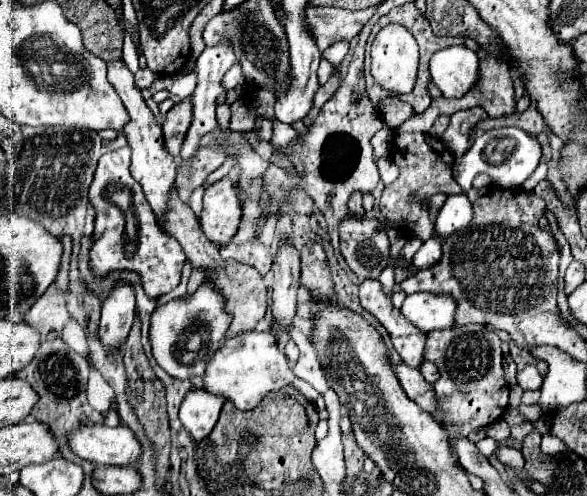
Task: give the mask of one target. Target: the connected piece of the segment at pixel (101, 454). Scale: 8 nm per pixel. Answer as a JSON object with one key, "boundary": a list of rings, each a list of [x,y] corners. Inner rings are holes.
{"boundary":[[[83,425],[79,431],[69,435],[69,445],[79,457],[91,461],[95,467],[137,467],[137,459],[143,455],[141,443],[125,425]]]}

